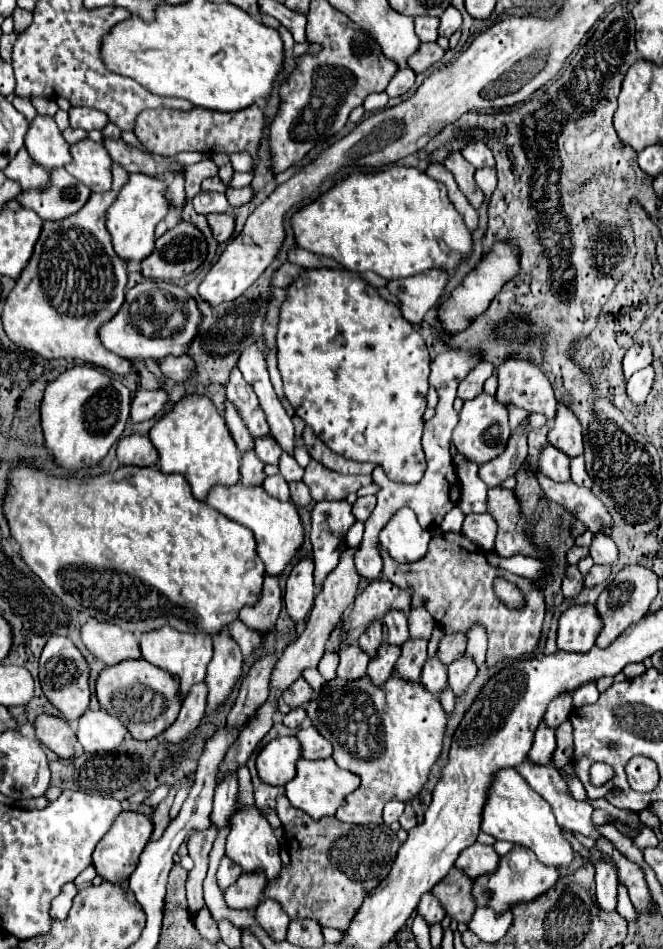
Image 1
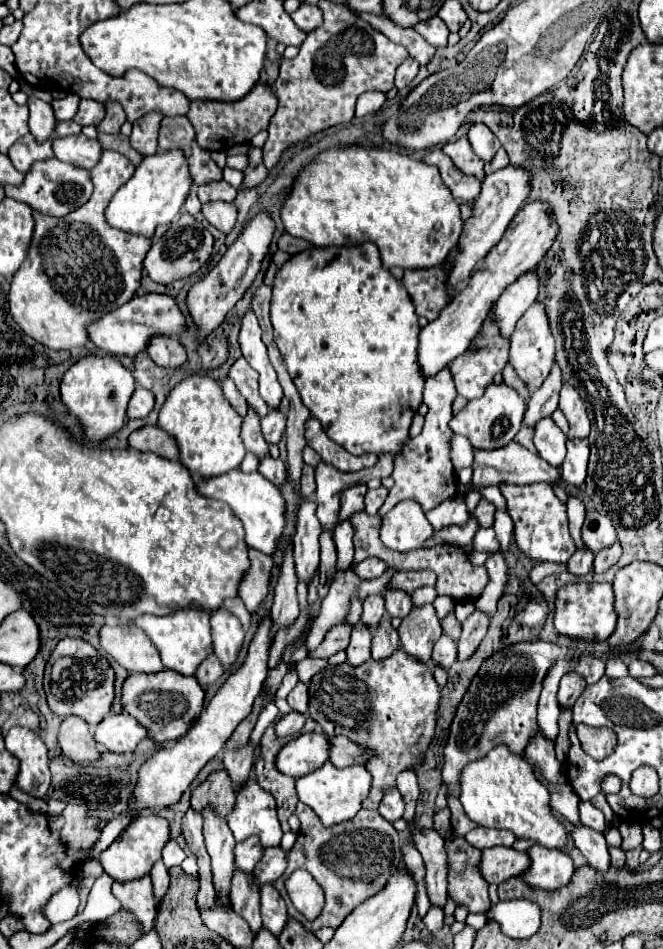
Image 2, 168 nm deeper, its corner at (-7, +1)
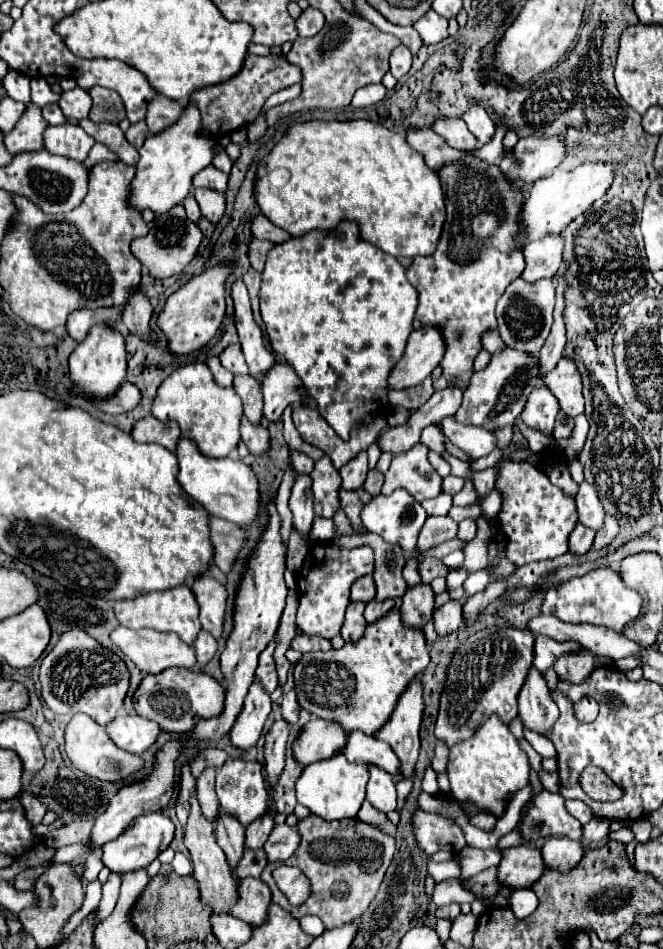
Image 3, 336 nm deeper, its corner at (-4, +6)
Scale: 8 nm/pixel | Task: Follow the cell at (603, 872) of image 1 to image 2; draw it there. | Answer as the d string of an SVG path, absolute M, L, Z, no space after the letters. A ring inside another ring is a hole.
M578 825L572 831L572 839L574 839L574 845L588 859L590 867L594 867L600 873L610 869L610 853L608 853L608 845L606 845L606 839L602 833L592 831L584 825Z

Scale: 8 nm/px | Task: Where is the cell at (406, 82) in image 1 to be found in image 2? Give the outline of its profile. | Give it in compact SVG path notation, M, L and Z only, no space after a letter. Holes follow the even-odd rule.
M406 59L398 69L396 69L396 89L404 89L412 83L412 79L418 75L418 63L414 59Z

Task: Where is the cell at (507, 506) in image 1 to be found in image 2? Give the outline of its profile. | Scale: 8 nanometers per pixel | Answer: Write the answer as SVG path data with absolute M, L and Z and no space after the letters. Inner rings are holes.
M480 499L478 507L472 511L472 515L478 519L480 527L492 527L492 523L494 523L494 505L486 499Z

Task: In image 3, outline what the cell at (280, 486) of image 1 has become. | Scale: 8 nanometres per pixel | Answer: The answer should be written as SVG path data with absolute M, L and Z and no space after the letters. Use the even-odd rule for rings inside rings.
M245 416L241 418L241 440L249 446L251 454L263 454L269 450L269 432L267 428L249 422Z

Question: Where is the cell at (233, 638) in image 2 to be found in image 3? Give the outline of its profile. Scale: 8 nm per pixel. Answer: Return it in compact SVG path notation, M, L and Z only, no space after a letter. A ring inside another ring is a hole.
M201 574L201 578L191 586L191 590L193 590L197 604L199 604L201 626L207 632L211 632L215 638L221 638L225 600L227 600L227 592L225 592L223 584L219 584L209 574Z

